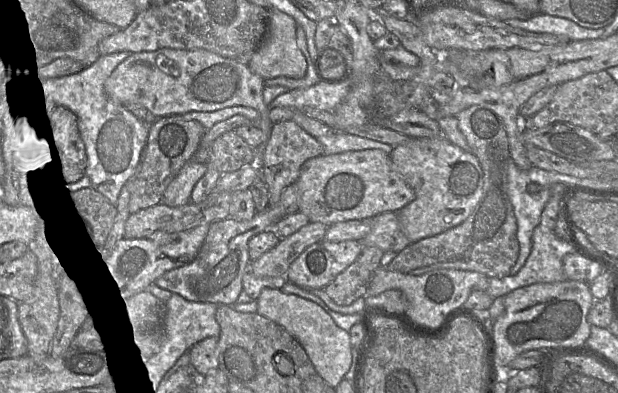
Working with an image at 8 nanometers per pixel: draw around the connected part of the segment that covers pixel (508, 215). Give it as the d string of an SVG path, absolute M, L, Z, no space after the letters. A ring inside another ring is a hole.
M482 102L464 108L455 117L459 122L459 128L467 136L469 151L478 158L481 165L485 178L484 196L465 221L438 235L411 243L387 264L387 269L421 275L432 269L453 268L480 272L489 278L504 277L510 274L519 254L517 222L508 195L507 185L507 168L511 159L508 133L505 125L506 109L500 106L493 106L488 102Z

